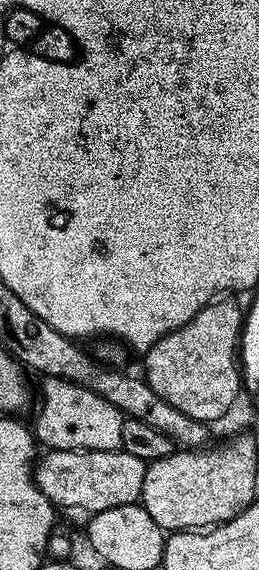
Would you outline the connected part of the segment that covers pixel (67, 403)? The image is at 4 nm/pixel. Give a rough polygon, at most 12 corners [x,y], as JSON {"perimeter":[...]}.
{"perimeter":[[61,376],[38,381],[47,450],[123,447],[113,402]]}

